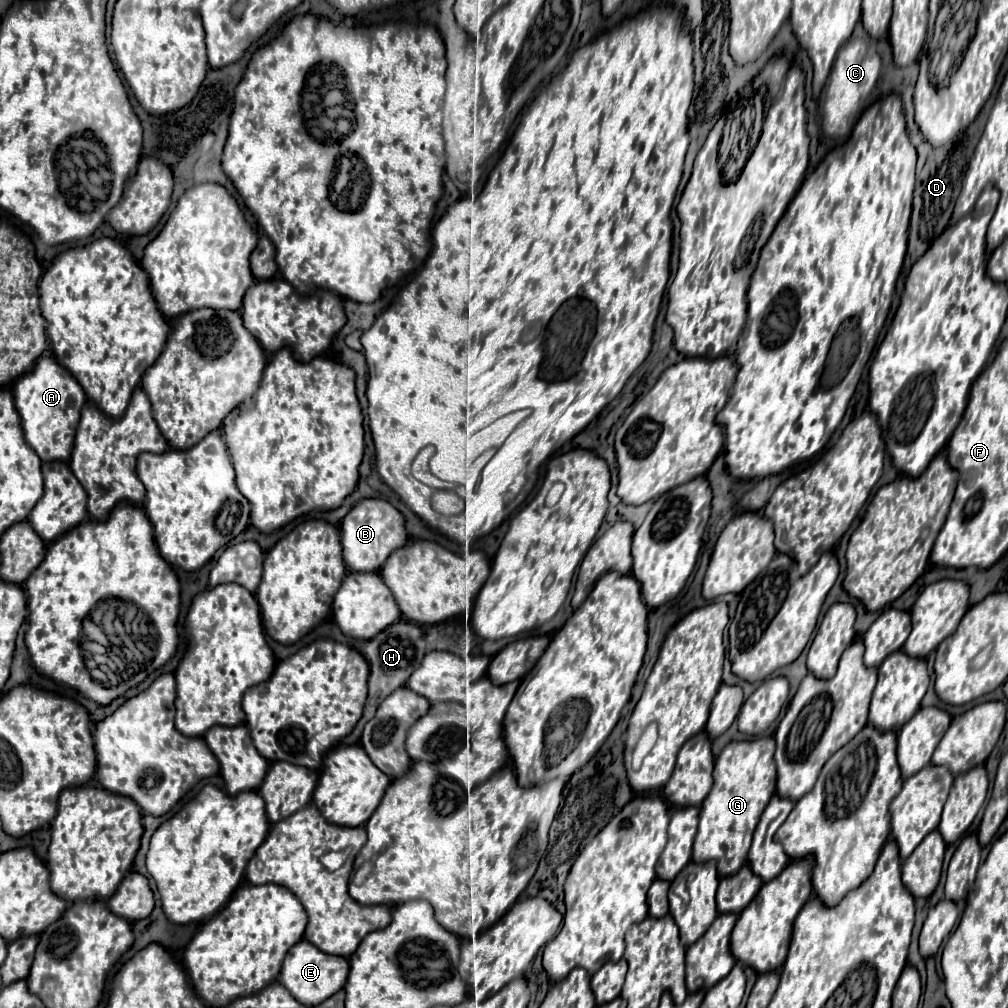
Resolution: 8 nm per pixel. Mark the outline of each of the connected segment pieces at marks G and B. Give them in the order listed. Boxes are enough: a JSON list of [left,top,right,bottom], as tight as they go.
[[692,738,776,876],[340,498,408,572]]

